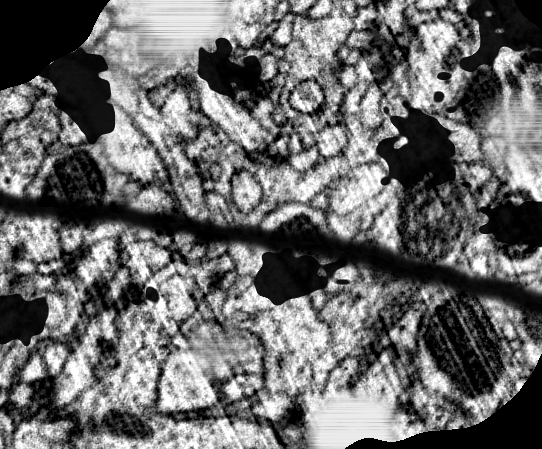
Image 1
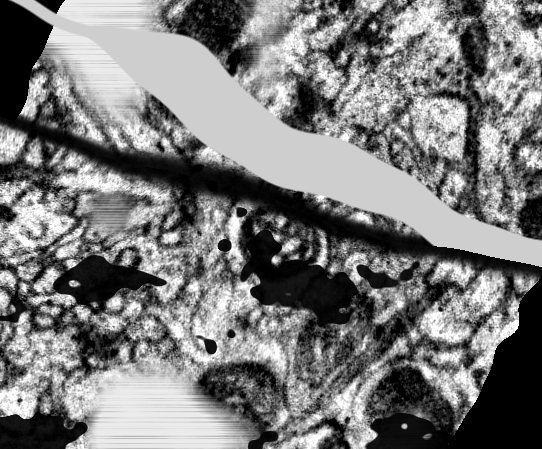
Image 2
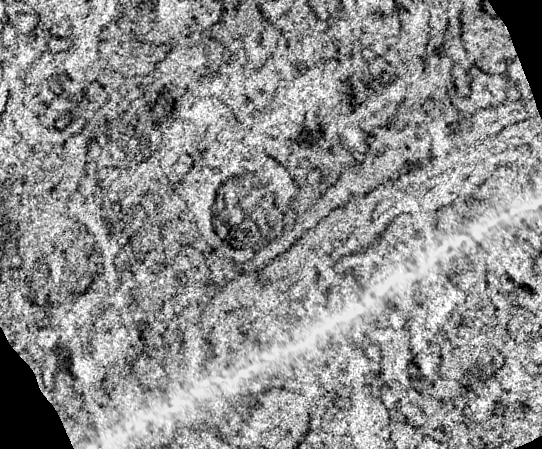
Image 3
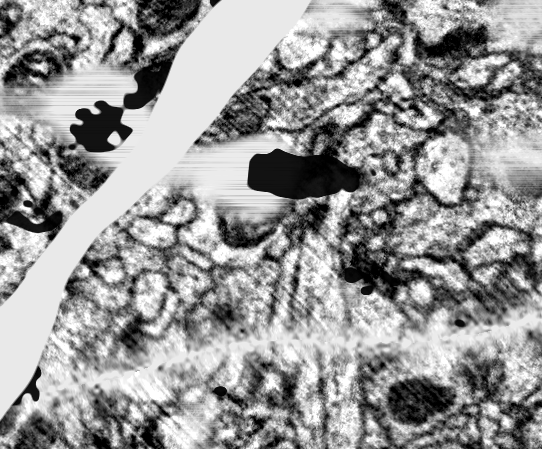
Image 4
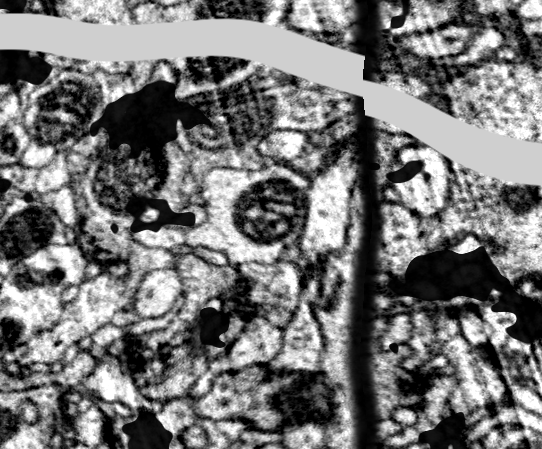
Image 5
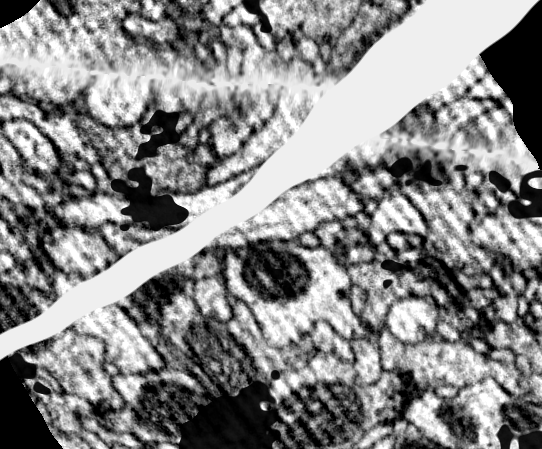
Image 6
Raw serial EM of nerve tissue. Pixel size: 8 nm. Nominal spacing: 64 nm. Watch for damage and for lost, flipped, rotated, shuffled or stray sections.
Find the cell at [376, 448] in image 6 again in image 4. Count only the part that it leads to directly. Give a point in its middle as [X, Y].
[37, 171]

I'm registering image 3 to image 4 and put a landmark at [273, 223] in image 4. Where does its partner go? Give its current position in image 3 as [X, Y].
[267, 225]

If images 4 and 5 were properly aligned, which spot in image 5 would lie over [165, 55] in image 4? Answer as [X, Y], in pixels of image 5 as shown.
[219, 92]

